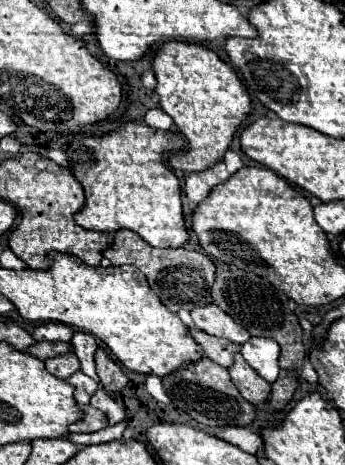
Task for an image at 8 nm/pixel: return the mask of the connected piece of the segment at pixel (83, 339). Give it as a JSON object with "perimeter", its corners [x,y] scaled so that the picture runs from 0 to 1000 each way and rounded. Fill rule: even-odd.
{"perimeter":[[[217,714],[206,740],[212,740],[212,757],[217,757],[223,770],[229,770],[232,794],[241,796],[252,809],[287,822],[272,774],[275,753],[287,748],[287,744],[281,744],[281,731],[275,731],[264,718]],[[258,796],[264,796],[264,800],[258,800]]]}

